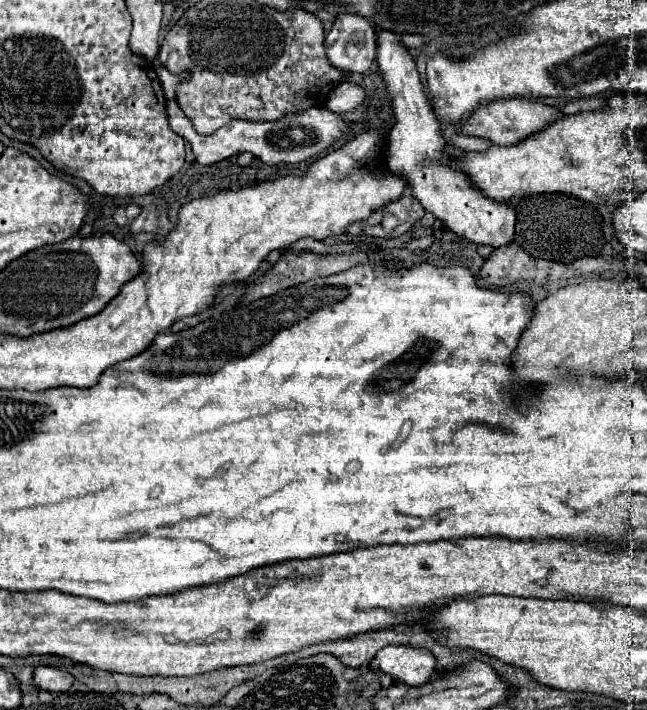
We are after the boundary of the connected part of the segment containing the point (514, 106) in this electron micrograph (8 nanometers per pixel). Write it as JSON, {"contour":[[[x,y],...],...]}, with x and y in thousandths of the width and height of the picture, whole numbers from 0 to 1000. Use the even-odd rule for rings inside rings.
{"contour":[[[773,139],[773,142],[751,145],[748,151],[739,151],[730,159],[730,168],[723,168],[723,173],[717,173],[717,179],[711,179],[711,185],[717,190],[754,196],[760,204],[788,204],[788,201],[794,204],[804,196],[813,196],[813,190],[835,185],[838,179],[844,179],[844,173],[853,173],[866,165],[869,162],[862,156],[856,156],[850,148],[825,145],[816,139]]]}

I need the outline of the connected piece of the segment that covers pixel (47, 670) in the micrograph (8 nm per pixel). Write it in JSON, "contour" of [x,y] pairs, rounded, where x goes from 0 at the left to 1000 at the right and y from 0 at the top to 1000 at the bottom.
{"contour":[[[56,939],[53,951],[49,951],[53,968],[65,970],[65,973],[87,973],[87,976],[99,976],[108,970],[108,965],[114,962],[114,954],[105,951],[105,945],[93,942],[93,939]]]}

